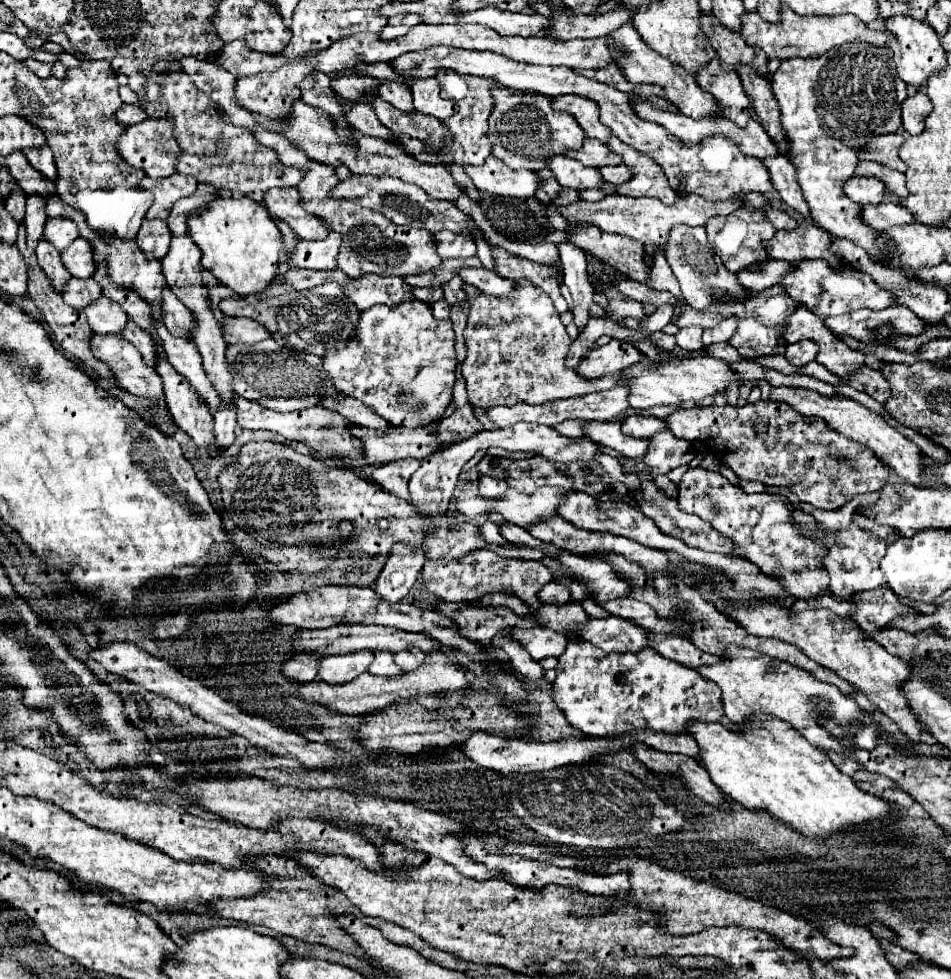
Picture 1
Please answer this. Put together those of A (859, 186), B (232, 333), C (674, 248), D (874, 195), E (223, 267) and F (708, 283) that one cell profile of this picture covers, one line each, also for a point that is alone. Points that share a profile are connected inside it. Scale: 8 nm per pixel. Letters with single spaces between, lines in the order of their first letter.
A D
B
C F
E

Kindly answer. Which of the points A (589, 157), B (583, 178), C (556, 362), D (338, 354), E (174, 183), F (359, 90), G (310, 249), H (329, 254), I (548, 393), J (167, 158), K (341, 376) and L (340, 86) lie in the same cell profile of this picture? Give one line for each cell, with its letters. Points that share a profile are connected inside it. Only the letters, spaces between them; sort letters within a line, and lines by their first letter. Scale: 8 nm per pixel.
A
B
C I
D K
E
F L
G H
J

